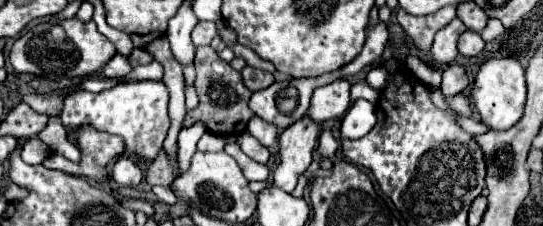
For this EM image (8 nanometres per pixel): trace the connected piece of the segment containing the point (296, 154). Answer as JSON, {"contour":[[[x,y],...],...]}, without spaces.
{"contour":[[[305,114],[301,120],[293,122],[279,136],[281,146],[281,164],[273,174],[275,186],[285,192],[293,192],[297,184],[297,176],[307,170],[311,164],[311,152],[317,144],[317,136],[321,134],[321,122],[313,120]]]}

